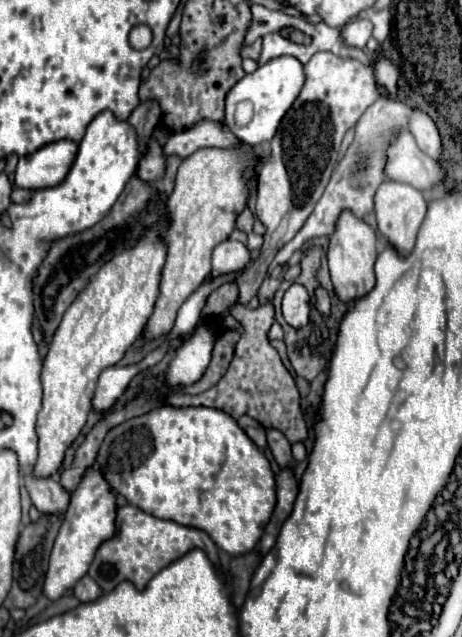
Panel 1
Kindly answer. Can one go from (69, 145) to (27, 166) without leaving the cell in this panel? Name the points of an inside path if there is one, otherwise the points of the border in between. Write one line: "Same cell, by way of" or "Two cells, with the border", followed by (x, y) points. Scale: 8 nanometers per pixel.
Same cell, by way of (47, 160), (34, 167)

